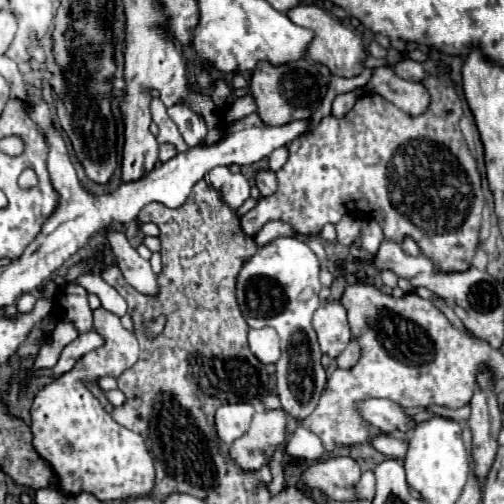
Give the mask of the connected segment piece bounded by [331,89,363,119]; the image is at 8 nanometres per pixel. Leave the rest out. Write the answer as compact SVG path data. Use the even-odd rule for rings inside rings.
M357 89L357 91L351 91L351 93L343 93L343 95L337 95L335 97L335 101L333 101L333 109L331 109L331 115L333 117L337 117L337 119L341 119L341 117L345 117L345 113L355 105L355 101L357 101L357 95L355 93L363 93L361 89Z

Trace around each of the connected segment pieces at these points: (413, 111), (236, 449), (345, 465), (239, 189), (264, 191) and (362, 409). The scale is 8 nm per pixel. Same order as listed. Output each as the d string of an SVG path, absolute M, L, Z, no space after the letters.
M389 67L373 69L373 77L363 87L365 93L377 93L409 115L419 115L427 109L427 91L421 83L399 79Z
M281 409L257 411L251 429L231 443L229 451L239 467L261 469L263 465L269 465L278 443L284 440L285 413Z
M333 457L317 461L301 473L303 487L321 489L331 499L355 499L355 485L359 477L361 467L353 457Z
M217 166L209 171L205 176L205 181L215 187L223 201L231 207L237 209L249 199L249 181L241 173L233 173L228 166Z
M269 169L257 171L255 183L257 183L259 191L261 191L261 197L267 197L267 195L273 195L273 193L275 193L277 179L275 179L275 173L273 173L273 171L269 171Z
M365 399L357 403L359 415L373 427L383 433L407 431L413 427L411 417L403 413L401 405L391 403L389 399Z

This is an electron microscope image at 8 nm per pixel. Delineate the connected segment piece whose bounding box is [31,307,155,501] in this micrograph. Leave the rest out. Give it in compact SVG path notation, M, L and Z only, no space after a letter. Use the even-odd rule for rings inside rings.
M103 307L93 311L93 327L103 335L105 345L83 355L69 373L41 389L33 401L31 429L35 449L51 463L59 489L67 497L81 491L93 493L103 501L145 495L151 493L155 471L143 437L115 423L86 387L97 377L119 377L125 369L133 367L139 359L139 343L131 331L121 327L119 317Z

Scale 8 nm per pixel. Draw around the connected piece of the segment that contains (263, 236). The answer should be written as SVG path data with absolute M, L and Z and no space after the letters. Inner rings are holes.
M269 221L255 235L255 243L263 245L263 243L269 243L269 241L273 241L277 237L297 237L297 231L289 223L285 223L285 221Z

